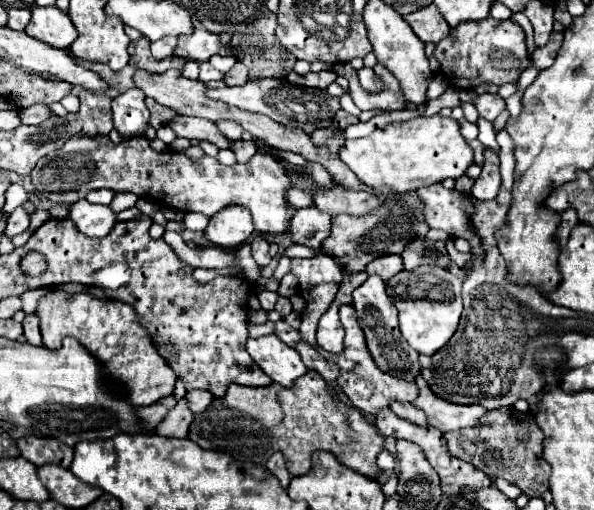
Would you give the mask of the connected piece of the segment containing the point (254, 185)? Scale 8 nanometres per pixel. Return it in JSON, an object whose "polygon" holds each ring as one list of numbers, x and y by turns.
{"polygon":[[71,136,49,162,39,166,39,178,49,182,45,194,51,202,73,204,91,190,109,188,115,192,133,192,137,196,153,198,163,206,173,206,183,212,199,212,211,218,227,206,245,206,253,214,255,230,267,236,285,234,295,208,287,202,287,192,293,186,281,164,269,154,255,154,247,164,223,166,217,158,203,156,199,160,187,158,183,152,151,150,145,138,131,138,121,144,109,142,105,136]]}

